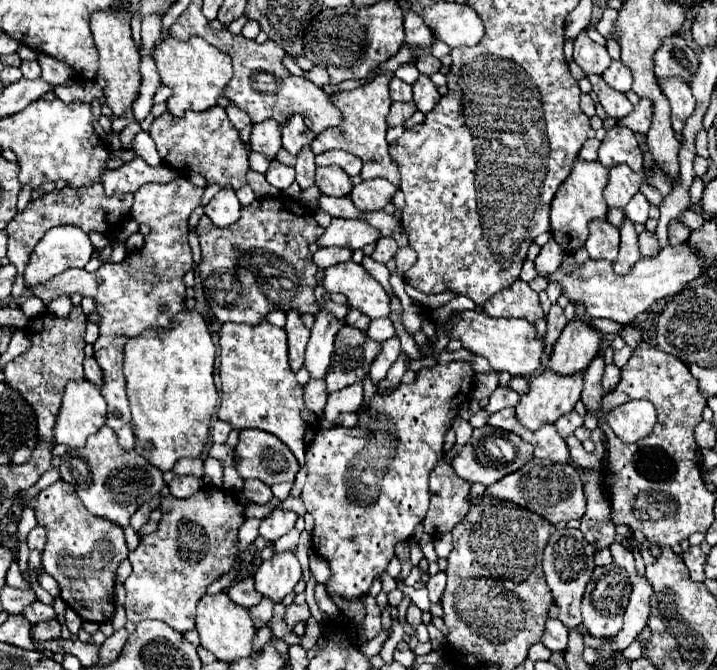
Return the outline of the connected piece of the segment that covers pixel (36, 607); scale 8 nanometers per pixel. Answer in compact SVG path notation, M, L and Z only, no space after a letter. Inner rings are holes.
M36 600L36 602L32 602L30 606L24 608L24 616L26 616L26 620L28 620L30 624L38 624L38 622L52 620L56 618L57 615L52 606L42 604L40 600Z

